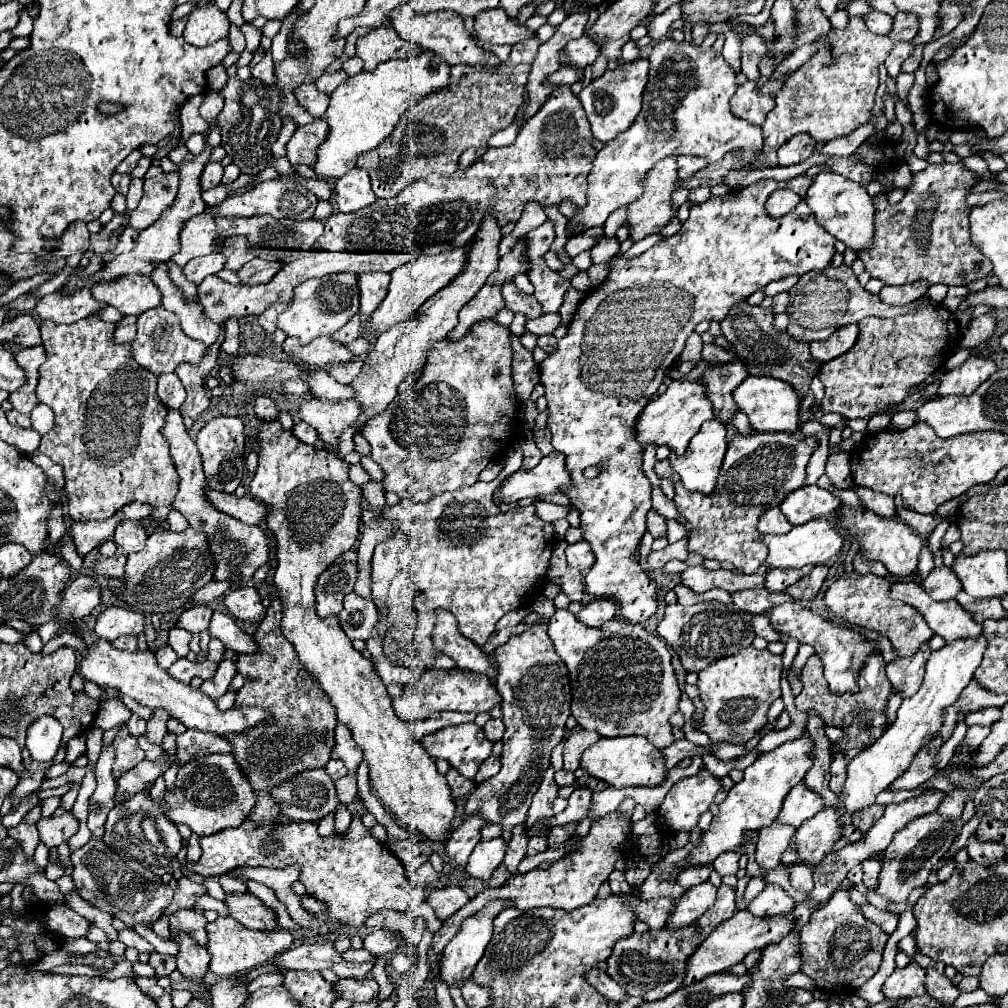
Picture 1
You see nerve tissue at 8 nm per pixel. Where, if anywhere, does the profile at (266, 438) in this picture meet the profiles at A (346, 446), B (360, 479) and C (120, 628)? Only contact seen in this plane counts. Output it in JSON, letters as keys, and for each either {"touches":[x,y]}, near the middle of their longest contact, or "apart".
{"A":{"touches":[337,454]},"B":{"touches":[351,480]},"C":"apart"}

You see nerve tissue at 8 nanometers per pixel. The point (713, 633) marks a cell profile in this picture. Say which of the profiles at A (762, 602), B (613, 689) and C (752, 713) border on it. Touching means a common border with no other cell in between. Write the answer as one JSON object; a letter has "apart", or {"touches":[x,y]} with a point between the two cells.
{"A":{"touches":[742,610]},"B":{"touches":[663,639]},"C":{"touches":[724,657]}}

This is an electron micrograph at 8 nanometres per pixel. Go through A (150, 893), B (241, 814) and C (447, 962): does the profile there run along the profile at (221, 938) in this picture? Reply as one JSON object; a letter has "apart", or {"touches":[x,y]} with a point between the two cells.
{"A":"apart","B":"apart","C":"apart"}

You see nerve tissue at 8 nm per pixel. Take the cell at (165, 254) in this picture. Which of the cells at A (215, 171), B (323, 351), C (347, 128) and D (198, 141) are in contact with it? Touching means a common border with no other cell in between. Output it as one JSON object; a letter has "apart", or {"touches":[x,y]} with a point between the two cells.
{"A":{"touches":[201,174]},"B":"apart","C":"apart","D":{"touches":[200,151]}}

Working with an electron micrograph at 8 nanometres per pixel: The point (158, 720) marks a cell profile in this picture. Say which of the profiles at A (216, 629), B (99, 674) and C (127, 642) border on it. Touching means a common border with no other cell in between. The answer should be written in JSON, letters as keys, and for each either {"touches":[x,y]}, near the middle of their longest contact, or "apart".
{"A":"apart","B":{"touches":[164,710]},"C":"apart"}

